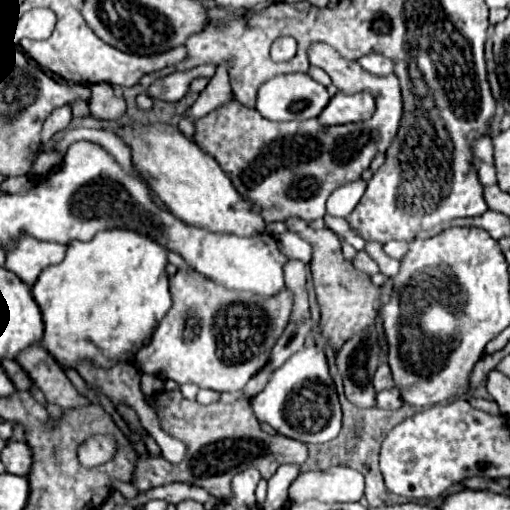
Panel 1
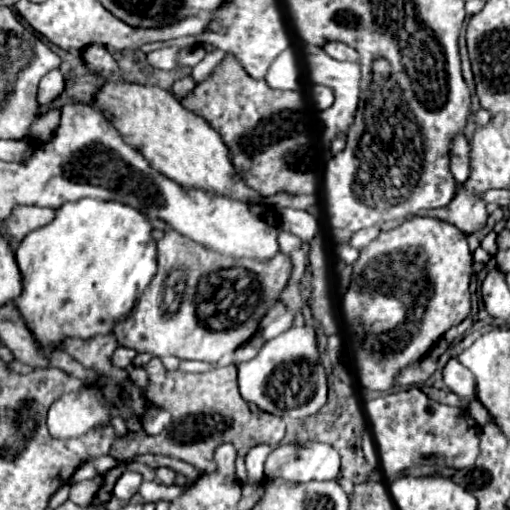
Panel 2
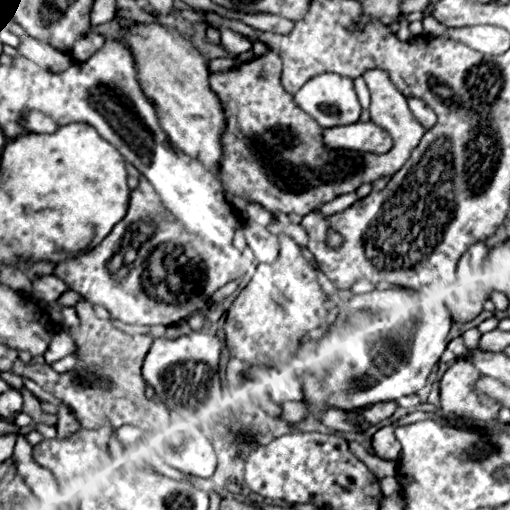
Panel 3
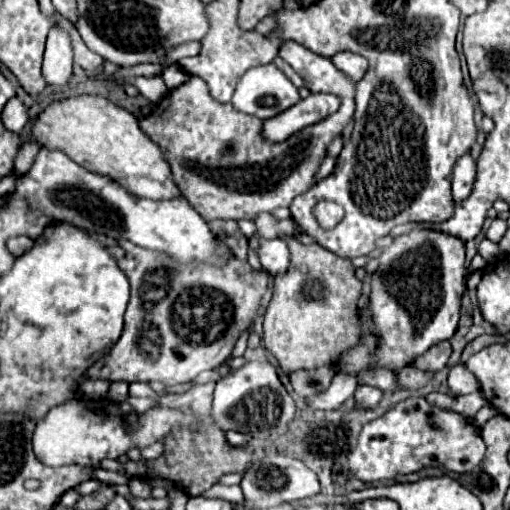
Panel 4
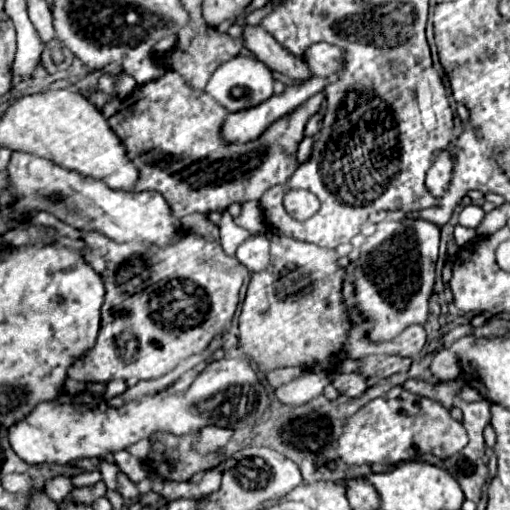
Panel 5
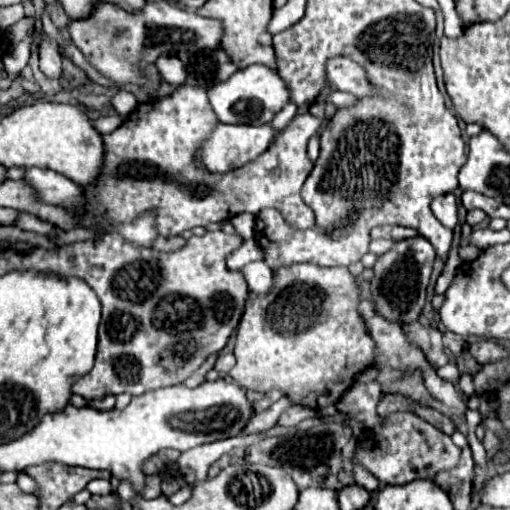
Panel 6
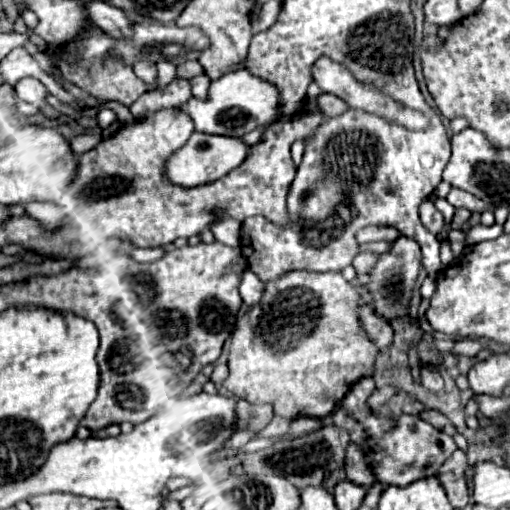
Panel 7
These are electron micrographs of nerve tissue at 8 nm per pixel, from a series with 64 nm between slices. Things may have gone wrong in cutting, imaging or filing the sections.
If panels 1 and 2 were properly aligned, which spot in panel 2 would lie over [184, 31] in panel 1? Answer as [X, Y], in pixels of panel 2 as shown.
[185, 0]

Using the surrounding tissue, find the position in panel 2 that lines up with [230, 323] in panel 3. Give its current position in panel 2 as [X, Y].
[309, 314]

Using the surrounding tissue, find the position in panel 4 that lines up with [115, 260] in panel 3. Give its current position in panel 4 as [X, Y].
[143, 332]

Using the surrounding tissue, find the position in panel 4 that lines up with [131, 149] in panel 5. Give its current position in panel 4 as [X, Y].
[158, 154]

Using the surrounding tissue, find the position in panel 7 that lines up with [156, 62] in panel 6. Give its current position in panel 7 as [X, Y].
[135, 76]

